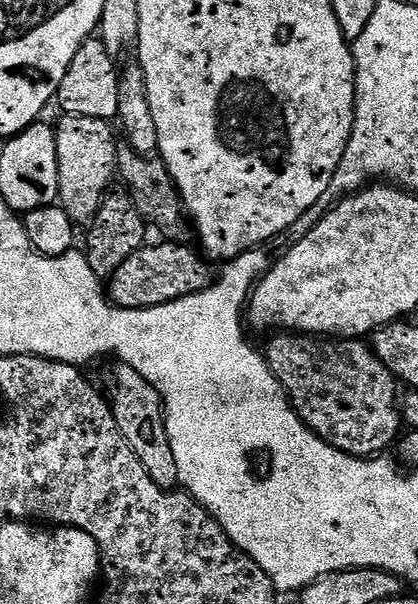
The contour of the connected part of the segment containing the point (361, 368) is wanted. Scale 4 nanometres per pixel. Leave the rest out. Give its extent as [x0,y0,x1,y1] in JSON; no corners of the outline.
[266,331,402,459]

